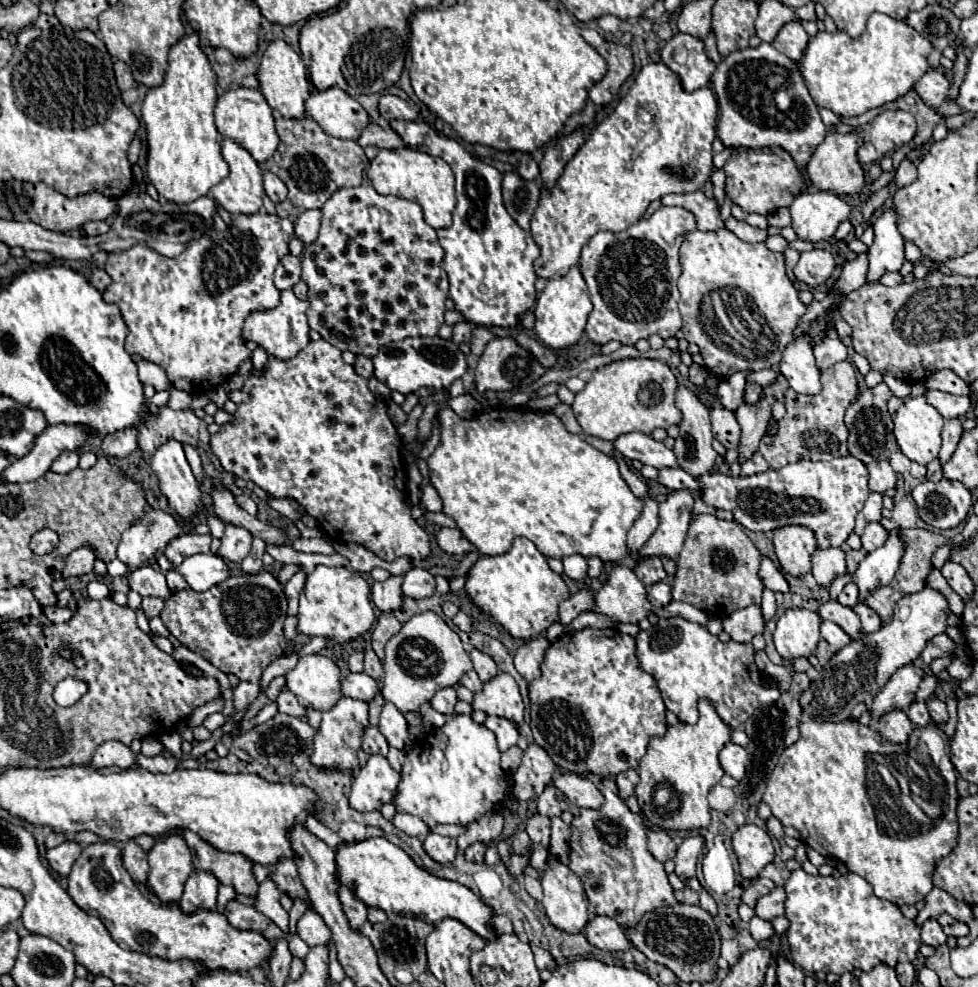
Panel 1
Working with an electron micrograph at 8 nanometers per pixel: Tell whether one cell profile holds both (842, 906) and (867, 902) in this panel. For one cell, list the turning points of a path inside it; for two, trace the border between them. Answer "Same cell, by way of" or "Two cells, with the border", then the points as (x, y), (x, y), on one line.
Same cell, by way of (856, 911)

